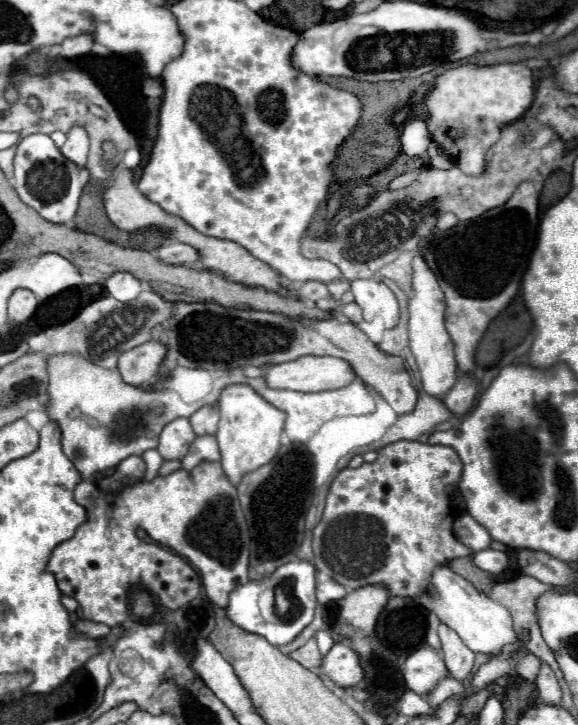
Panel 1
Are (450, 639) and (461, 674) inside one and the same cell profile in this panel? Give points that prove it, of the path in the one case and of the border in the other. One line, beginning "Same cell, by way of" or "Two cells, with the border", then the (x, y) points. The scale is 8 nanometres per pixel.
Same cell, by way of (449, 659)

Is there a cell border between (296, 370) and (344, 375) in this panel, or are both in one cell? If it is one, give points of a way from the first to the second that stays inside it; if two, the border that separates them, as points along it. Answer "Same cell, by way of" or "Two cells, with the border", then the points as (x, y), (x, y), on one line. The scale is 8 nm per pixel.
Same cell, by way of (320, 370)

